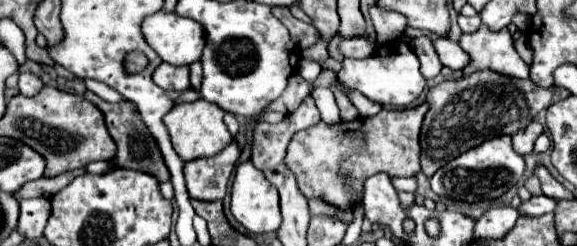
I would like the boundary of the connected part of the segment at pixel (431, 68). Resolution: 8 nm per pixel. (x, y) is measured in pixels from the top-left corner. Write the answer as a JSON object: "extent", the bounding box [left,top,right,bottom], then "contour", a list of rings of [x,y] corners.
{"extent":[409,36,443,80],"contour":[[[417,36],[417,38],[413,38],[409,44],[411,44],[413,52],[417,54],[417,58],[419,58],[419,62],[421,62],[421,74],[423,74],[427,80],[435,78],[435,76],[441,72],[443,64],[439,62],[439,56],[437,56],[437,52],[435,52],[435,48],[433,48],[433,40],[431,40],[429,36]]]}

